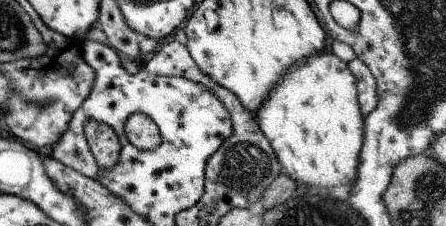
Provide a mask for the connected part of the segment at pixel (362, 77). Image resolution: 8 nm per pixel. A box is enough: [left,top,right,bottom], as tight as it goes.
[347,58,378,117]

